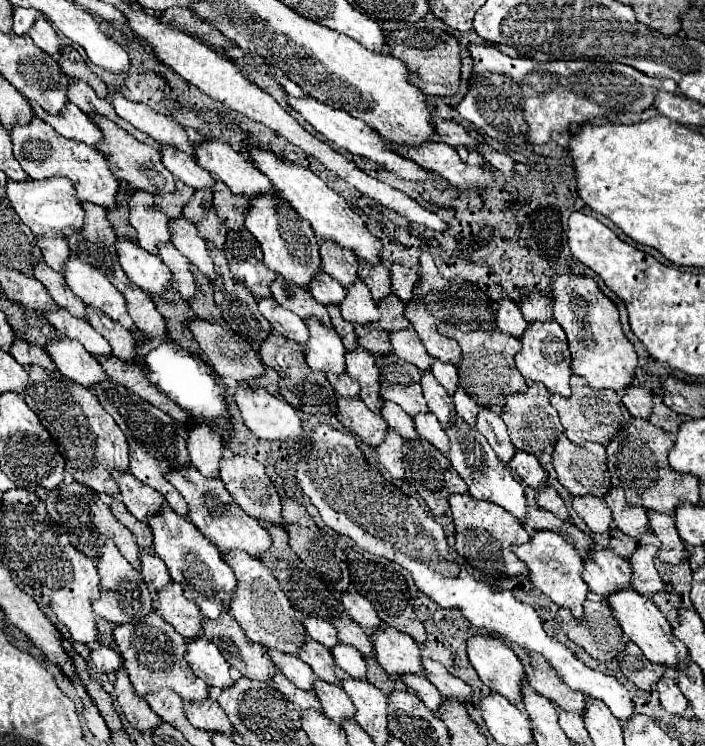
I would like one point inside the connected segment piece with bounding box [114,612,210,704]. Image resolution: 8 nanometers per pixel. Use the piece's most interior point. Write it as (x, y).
(153, 651)

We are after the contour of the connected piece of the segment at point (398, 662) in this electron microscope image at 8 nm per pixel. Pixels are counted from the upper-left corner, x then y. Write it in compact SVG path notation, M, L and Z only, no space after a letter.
M382 628L372 634L378 664L390 674L424 674L418 644L394 628Z

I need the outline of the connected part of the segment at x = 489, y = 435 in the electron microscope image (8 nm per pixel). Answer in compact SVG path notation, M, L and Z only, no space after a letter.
M482 408L476 420L476 430L490 442L490 446L494 448L494 452L504 464L512 460L512 456L516 454L516 448L508 436L508 428L504 420L496 412Z

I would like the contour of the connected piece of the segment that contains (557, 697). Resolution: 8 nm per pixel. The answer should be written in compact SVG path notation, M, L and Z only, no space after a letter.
M530 654L530 658L532 658L532 666L534 666L534 672L528 674L528 678L526 678L530 682L530 686L538 694L542 694L550 702L554 702L558 708L584 714L586 698L582 694L570 690L558 678L558 674L554 674L554 670L550 670L550 666L546 666L546 662L542 662L542 658L538 658L538 654Z

